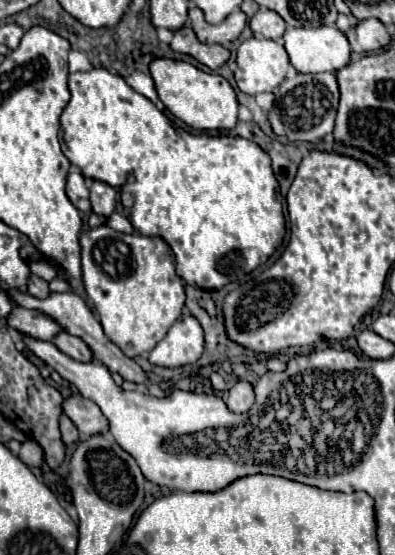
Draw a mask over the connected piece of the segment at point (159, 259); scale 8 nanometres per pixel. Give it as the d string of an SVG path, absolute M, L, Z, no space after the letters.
M106 224L84 232L80 238L80 246L82 246L84 290L86 296L96 304L104 334L114 344L118 344L128 358L136 358L144 352L150 352L166 336L174 320L180 318L186 300L182 278L174 270L174 254L170 246L162 238L142 234L122 234Z

